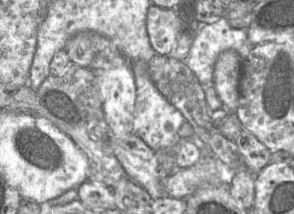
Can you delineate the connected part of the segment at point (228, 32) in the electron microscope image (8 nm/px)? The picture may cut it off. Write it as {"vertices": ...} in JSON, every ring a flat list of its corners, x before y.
{"vertices":[[221,16,218,21,205,24,198,30,183,61,201,85,211,84,214,65,221,52,233,50,244,61,252,48,247,29,232,28,227,19]]}

